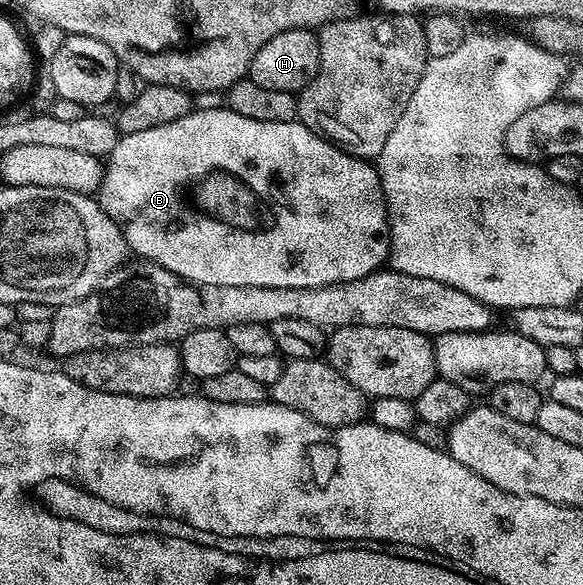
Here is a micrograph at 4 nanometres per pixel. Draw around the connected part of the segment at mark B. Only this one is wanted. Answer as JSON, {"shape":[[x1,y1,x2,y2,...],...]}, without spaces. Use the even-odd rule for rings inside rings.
{"shape":[[227,107,219,109,197,109,195,115,197,115,197,129,193,126,193,117,188,115,174,122,163,123,162,126,152,127,152,129,147,131,118,136,116,151,110,153,104,162,105,174,101,180,99,190,100,203,105,209,105,214,123,227,125,244,132,252,133,249,137,252,134,254,138,258,153,261,159,267,167,267,167,271,179,275,185,281,192,281,195,285,211,283,212,285,226,285,227,287,307,287,308,289,318,289,324,285,334,285,335,283,347,283,355,279,363,279,367,275,378,272,388,262,389,214,385,212,385,192,381,189,381,180,379,179,376,168,368,160,351,156,351,154,346,153,345,150,340,149,337,145,333,145,325,140,324,137,315,135,307,126,302,125,298,120,291,123,259,123,259,119,247,119,244,115,235,115,235,111,231,111]]}

